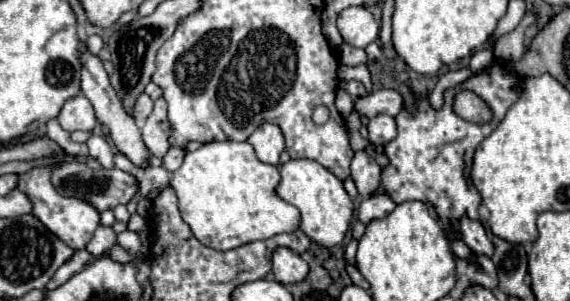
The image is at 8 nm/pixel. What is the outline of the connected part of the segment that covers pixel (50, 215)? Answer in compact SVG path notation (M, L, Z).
M39 167L39 169L31 169L29 173L19 175L19 189L27 191L27 195L33 201L33 215L51 233L59 235L59 239L63 239L63 243L67 243L73 249L85 249L85 245L93 237L93 231L99 227L99 211L95 211L95 207L91 207L89 203L83 203L81 199L61 197L49 181L51 171L53 167Z

